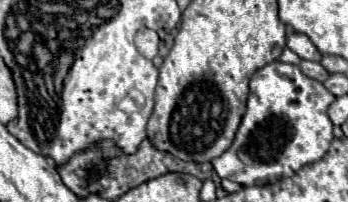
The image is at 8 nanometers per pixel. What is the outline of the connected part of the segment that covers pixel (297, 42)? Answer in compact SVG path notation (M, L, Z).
M293 32L289 38L287 38L287 46L303 60L313 60L313 62L319 62L321 60L321 54L317 52L317 48L311 44L311 40L305 36L305 34L297 34Z

